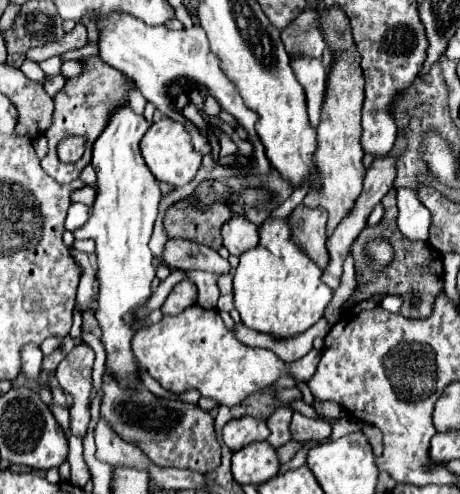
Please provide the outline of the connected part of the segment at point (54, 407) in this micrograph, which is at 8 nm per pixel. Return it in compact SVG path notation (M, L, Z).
M50 404L50 410L54 414L54 418L58 420L58 424L64 428L64 432L70 436L70 424L68 424L68 408L64 408L62 404Z

